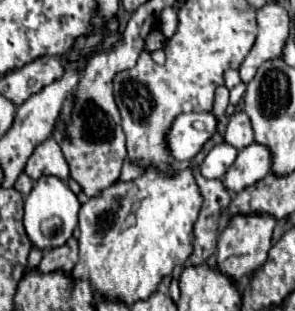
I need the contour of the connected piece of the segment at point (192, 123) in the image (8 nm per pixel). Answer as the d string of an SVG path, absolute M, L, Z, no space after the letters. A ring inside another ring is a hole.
M212 113L178 115L166 133L166 147L170 157L178 163L192 161L214 131L216 117Z

